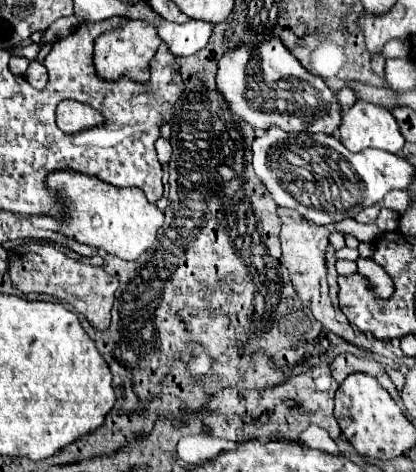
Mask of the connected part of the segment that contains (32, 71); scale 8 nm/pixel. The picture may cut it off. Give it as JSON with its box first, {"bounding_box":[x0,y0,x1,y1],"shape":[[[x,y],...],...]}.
{"bounding_box":[26,61,48,89],"shape":[[[32,61],[28,71],[26,71],[26,81],[34,87],[34,89],[44,89],[48,83],[48,71],[44,67],[42,61]]]}

